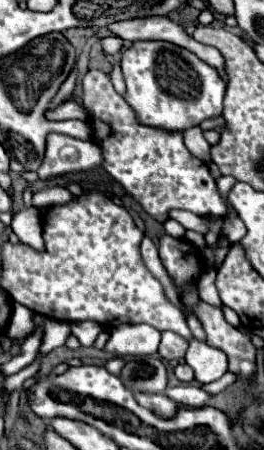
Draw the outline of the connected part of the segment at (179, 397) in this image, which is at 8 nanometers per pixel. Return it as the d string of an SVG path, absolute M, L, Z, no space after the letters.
M195 385L169 387L165 393L177 405L183 405L183 407L203 407L203 405L207 405L213 399L213 395L209 395L207 391L203 391L201 387L195 387Z

